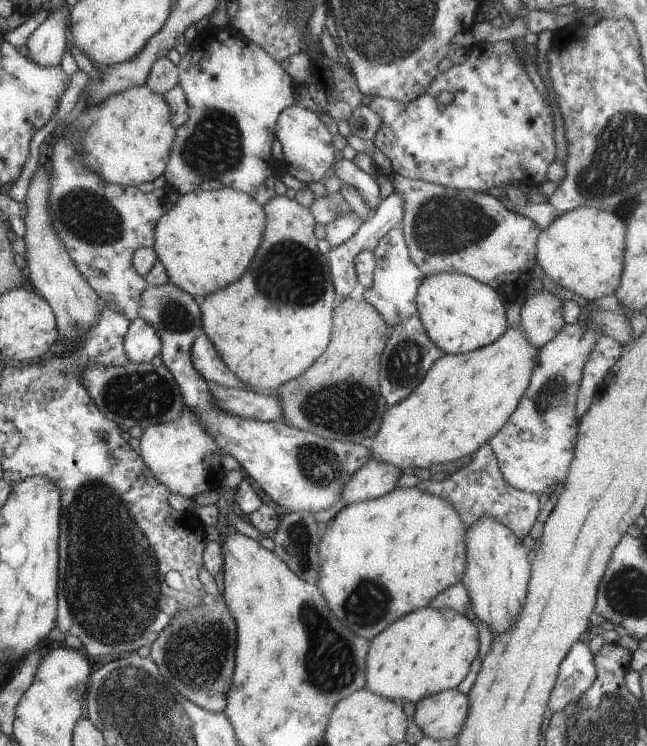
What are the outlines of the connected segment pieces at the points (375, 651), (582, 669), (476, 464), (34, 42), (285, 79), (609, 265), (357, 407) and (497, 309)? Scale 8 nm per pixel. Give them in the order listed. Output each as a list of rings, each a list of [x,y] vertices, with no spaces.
[[[425,606],[404,614],[369,640],[365,662],[366,681],[364,687],[368,691],[392,701],[398,702],[403,699],[414,703],[425,695],[455,689],[465,678],[471,661],[477,655],[479,643],[475,625],[476,622],[467,619],[463,613],[457,614],[457,612],[447,607],[436,609]]]
[[[575,641],[559,663],[555,684],[551,687],[545,720],[551,712],[561,710],[572,698],[577,698],[595,680],[594,655],[589,645]]]
[[[488,442],[480,444],[477,450],[470,454],[468,464],[452,472],[448,478],[438,483],[422,482],[415,487],[449,501],[466,527],[473,525],[478,518],[489,517],[506,526],[520,541],[528,535],[543,500],[536,494],[513,488],[507,484],[500,473],[495,453]]]
[[[69,8],[50,9],[45,20],[31,33],[25,46],[28,59],[40,67],[59,65],[63,52],[67,49],[65,39]]]
[[[214,26],[198,31],[189,44],[187,52],[180,56],[178,83],[188,104],[188,117],[176,128],[173,144],[161,182],[174,193],[182,195],[195,191],[205,180],[219,180],[225,187],[248,194],[259,206],[273,195],[273,157],[270,146],[276,139],[275,123],[281,110],[295,105],[295,84],[285,73],[284,65],[275,62],[254,42],[223,34]]]
[[[578,206],[561,213],[536,238],[536,262],[551,280],[585,300],[614,294],[620,285],[626,223],[615,212]]]
[[[351,295],[337,300],[332,312],[332,327],[329,342],[325,350],[300,375],[288,380],[275,390],[282,406],[281,422],[296,429],[317,434],[318,437],[353,442],[359,444],[363,438],[369,438],[377,432],[381,416],[387,410],[383,398],[379,396],[377,372],[379,372],[379,355],[392,328],[380,317],[380,314],[362,298]]]
[[[437,273],[422,276],[415,302],[416,313],[427,336],[444,353],[463,354],[488,345],[508,327],[499,294],[467,275]]]

